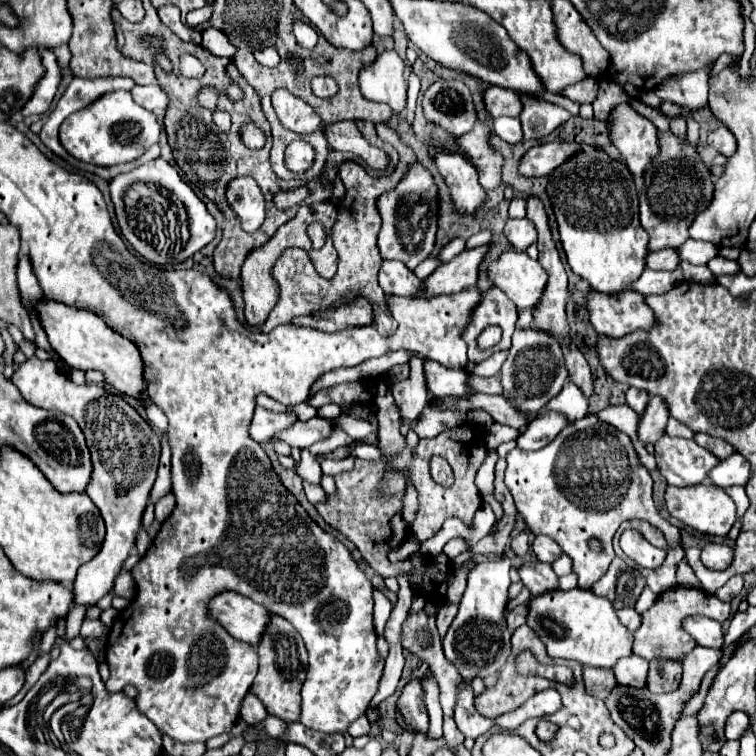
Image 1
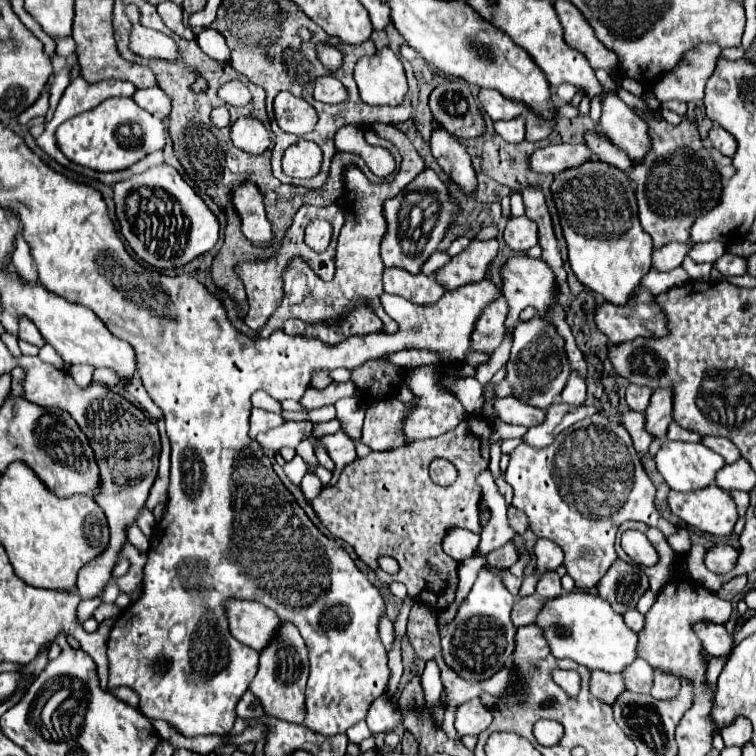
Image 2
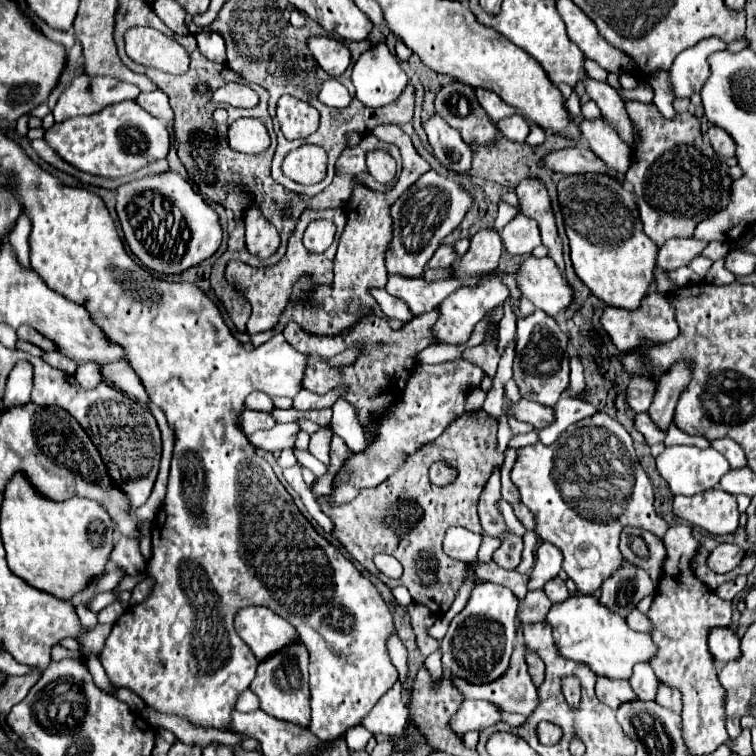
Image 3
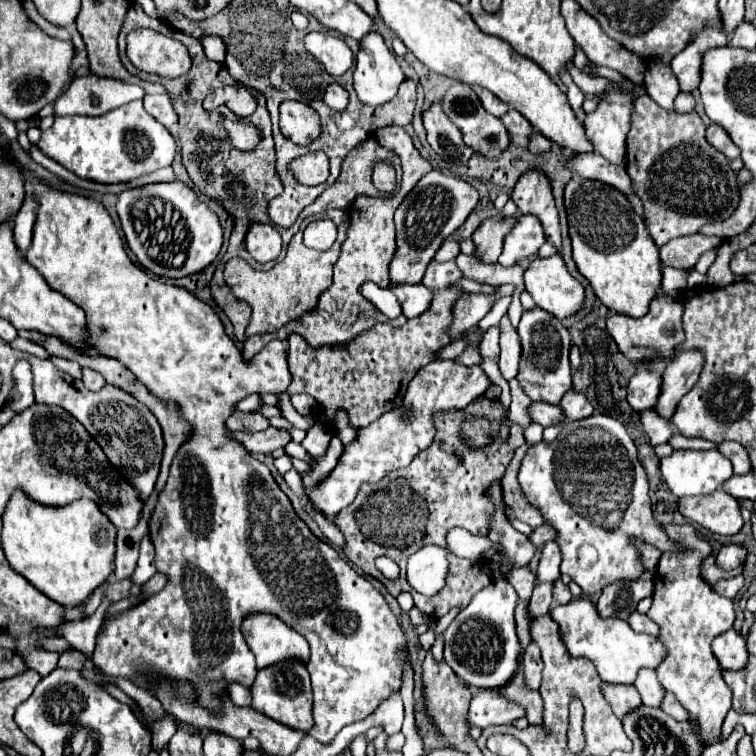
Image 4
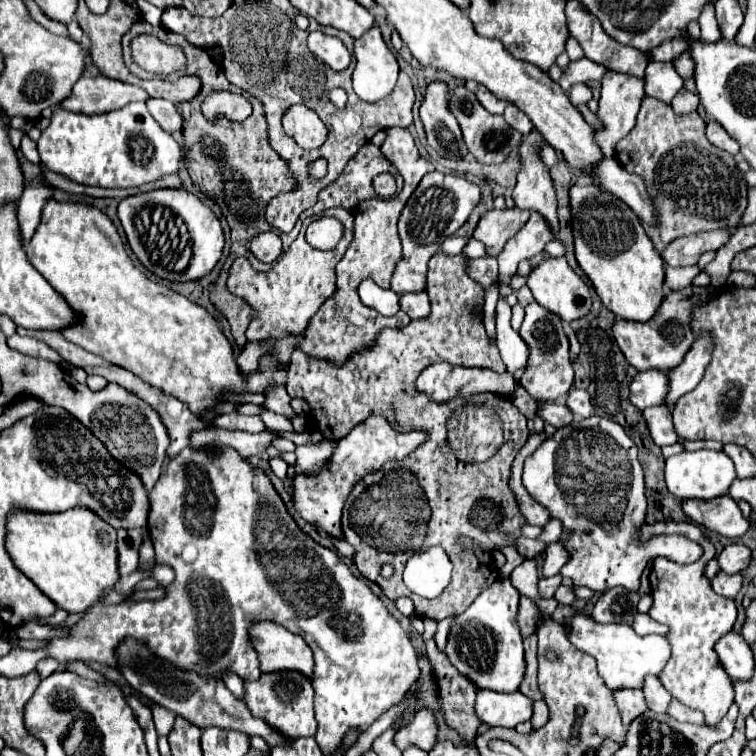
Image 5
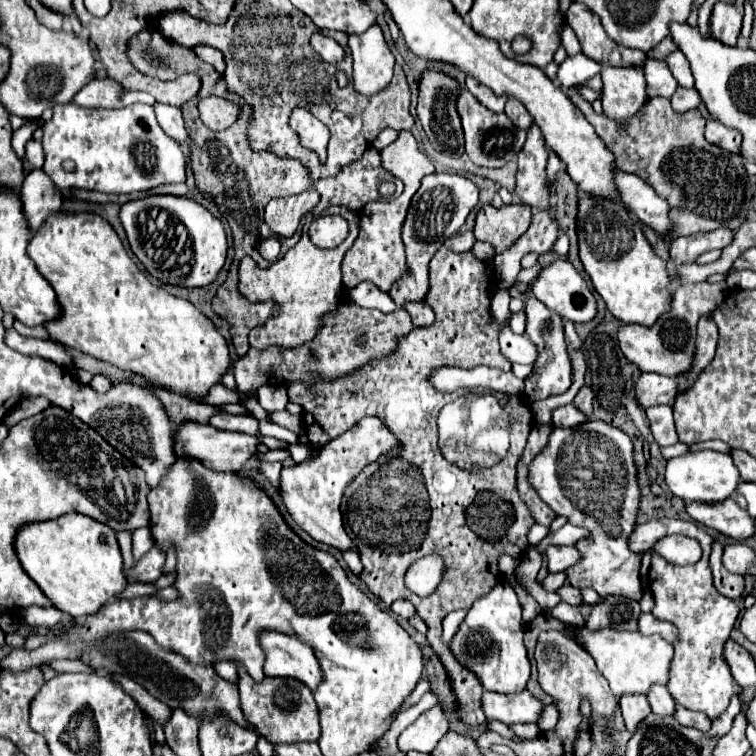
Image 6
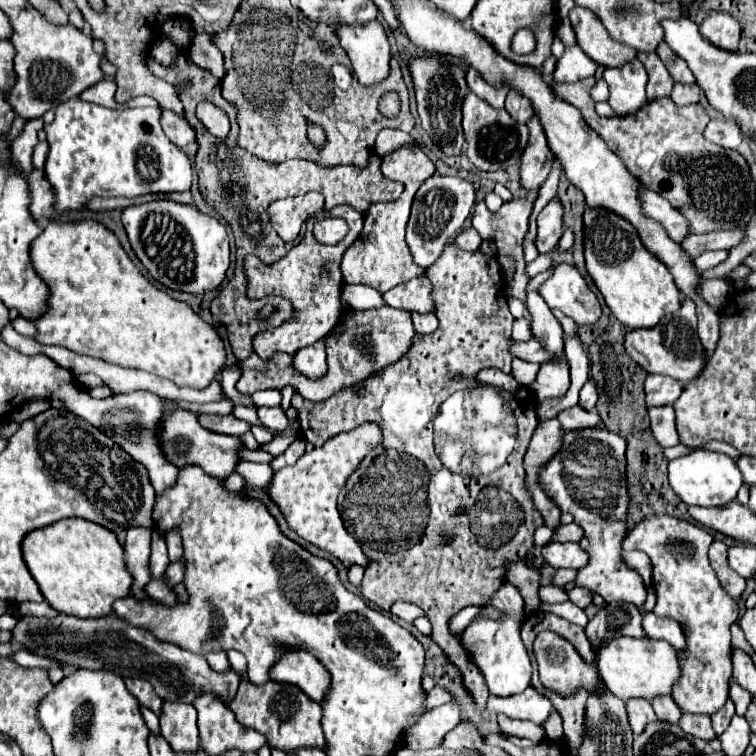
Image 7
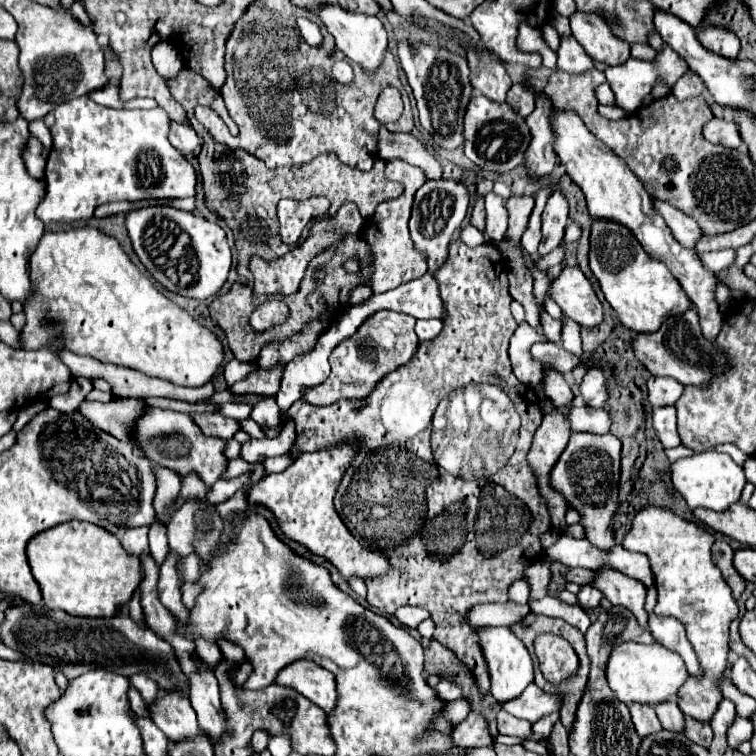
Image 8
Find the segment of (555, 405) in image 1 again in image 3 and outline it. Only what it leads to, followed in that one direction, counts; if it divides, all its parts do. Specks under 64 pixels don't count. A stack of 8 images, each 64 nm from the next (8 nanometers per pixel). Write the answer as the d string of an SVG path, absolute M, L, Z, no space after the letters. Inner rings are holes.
M572 352L572 356L570 356L570 388L568 388L568 392L574 394L574 398L578 398L582 390L584 390L584 368L582 368L582 362L576 356L576 352Z

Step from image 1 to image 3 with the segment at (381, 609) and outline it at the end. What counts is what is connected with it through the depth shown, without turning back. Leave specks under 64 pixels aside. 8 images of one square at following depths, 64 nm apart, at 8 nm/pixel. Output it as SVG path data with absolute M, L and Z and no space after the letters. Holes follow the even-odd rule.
M392 634L392 636L390 636L387 642L387 646L391 662L398 670L399 681L403 683L408 673L407 649L396 634Z

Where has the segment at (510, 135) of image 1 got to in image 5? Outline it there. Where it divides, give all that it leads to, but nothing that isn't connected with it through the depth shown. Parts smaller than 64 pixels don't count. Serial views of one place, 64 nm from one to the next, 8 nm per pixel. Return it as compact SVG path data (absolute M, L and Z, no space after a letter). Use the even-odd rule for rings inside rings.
M508 104L508 106L506 106L504 118L506 118L506 122L510 122L510 126L514 126L514 130L522 132L524 136L526 136L526 134L530 134L530 132L532 132L532 128L534 128L532 120L530 120L530 118L520 110L520 108L516 108L514 104Z

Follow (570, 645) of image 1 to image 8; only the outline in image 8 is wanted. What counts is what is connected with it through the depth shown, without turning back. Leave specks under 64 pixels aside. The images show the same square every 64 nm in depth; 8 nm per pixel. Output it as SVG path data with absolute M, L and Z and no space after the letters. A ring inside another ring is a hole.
M626 642L614 648L614 654L610 654L610 662L606 668L606 676L618 700L622 700L624 704L640 702L648 706L674 700L676 692L688 678L686 668L682 666L682 658L678 658L678 654L670 654L670 650L666 650L662 644L642 646L636 642Z

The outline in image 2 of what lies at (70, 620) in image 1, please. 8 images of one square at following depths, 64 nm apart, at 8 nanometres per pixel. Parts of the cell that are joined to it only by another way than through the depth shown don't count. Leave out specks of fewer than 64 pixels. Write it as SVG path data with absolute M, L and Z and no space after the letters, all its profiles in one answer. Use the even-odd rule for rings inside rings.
M101 597L81 600L77 608L78 622L82 624L84 620L93 616L94 611L103 603Z

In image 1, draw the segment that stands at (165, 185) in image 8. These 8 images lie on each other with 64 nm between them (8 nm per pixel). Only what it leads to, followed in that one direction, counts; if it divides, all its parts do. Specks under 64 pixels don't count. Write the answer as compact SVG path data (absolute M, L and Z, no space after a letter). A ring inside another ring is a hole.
M122 90L114 94L104 94L86 110L74 112L60 126L60 144L66 148L66 152L76 160L94 166L114 166L140 158L152 144L158 144L158 140L160 124L156 122L156 116L138 106L132 100L130 92Z

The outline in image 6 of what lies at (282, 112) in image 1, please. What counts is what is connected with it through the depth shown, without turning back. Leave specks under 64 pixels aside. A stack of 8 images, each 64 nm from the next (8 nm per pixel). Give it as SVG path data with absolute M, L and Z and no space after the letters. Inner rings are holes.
M298 108L290 116L290 126L298 130L298 136L306 148L314 150L320 158L324 158L326 142L328 142L328 128L322 122L318 122L310 112Z

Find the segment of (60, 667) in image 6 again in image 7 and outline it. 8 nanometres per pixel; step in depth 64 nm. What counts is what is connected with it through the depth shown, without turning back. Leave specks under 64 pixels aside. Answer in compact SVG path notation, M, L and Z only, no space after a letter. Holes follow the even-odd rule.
M18 650L12 652L10 656L12 660L16 660L20 666L42 666L42 668L50 668L54 662L46 660L46 658L38 658L36 654L28 654L28 650Z

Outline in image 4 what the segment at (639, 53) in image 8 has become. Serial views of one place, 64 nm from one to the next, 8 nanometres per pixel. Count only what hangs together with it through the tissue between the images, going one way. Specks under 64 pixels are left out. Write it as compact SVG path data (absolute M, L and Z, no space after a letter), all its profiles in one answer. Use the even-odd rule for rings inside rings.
M658 62L648 64L644 88L646 88L646 94L652 96L666 110L672 110L672 102L680 92L680 84L672 68L668 64L658 64Z

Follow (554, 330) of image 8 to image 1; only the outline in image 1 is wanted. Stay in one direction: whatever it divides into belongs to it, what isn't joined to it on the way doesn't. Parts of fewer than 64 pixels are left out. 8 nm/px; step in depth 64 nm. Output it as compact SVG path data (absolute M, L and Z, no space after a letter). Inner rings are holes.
M516 328L512 346L508 350L508 360L500 370L500 380L504 386L504 396L518 406L518 410L528 410L536 414L542 406L548 404L562 390L568 378L568 370L564 366L564 354L560 342L538 328Z

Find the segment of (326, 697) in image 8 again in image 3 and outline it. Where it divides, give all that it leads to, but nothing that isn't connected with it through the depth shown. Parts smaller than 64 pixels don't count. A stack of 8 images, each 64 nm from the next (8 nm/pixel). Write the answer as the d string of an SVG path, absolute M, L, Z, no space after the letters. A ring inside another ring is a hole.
M262 606L242 608L236 614L234 624L238 636L248 644L258 662L300 642L300 636L294 630L294 626L280 618L278 614L274 614L270 608Z

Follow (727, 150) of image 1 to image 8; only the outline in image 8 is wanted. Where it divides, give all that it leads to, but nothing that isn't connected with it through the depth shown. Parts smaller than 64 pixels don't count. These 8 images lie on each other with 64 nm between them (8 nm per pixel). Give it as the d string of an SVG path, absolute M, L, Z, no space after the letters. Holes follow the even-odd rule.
M712 118L710 122L706 122L702 134L708 142L722 144L726 148L738 148L742 144L742 138L738 134L738 126L734 122L726 122L722 118Z

